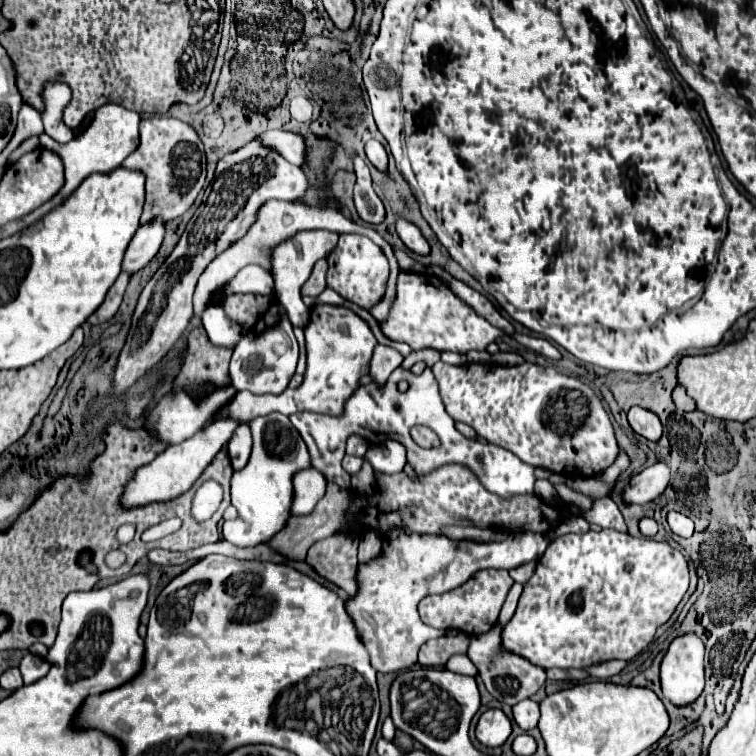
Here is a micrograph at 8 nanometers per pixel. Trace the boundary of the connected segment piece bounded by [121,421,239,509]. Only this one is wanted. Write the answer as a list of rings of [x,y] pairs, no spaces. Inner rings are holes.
[[[213,421],[211,425],[197,431],[197,435],[193,435],[191,439],[187,439],[179,445],[171,445],[165,451],[161,451],[151,463],[139,467],[135,471],[135,475],[129,479],[129,483],[125,485],[125,491],[121,495],[121,507],[131,509],[131,507],[149,505],[153,501],[169,501],[169,499],[175,499],[175,497],[183,495],[185,491],[189,491],[193,487],[195,479],[205,471],[205,467],[211,463],[211,459],[229,441],[229,435],[233,433],[233,429],[237,425],[239,423],[235,423],[235,421]]]

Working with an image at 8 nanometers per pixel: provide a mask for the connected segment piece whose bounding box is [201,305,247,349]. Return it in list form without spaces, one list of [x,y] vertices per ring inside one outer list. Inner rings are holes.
[[[209,307],[205,309],[205,315],[201,317],[203,319],[203,327],[207,331],[207,337],[213,345],[217,347],[235,347],[237,341],[247,333],[239,323],[231,321],[223,307]]]

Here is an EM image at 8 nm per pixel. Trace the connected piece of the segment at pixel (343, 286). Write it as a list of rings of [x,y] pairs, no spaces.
[[[355,233],[341,235],[337,247],[329,253],[327,261],[329,261],[327,285],[337,293],[341,293],[341,297],[357,303],[363,309],[371,309],[383,299],[389,277],[389,261],[385,253],[369,237]]]

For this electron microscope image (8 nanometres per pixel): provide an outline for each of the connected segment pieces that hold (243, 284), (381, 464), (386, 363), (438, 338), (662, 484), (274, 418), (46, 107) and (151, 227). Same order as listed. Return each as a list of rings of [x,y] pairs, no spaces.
[[[249,265],[243,267],[225,287],[227,293],[255,293],[255,295],[273,295],[273,275],[263,267]]]
[[[387,439],[379,445],[371,445],[365,453],[365,459],[371,463],[375,473],[393,475],[401,473],[405,467],[405,449],[401,449],[401,443]]]
[[[377,345],[373,359],[371,359],[371,369],[369,375],[373,377],[373,381],[377,381],[377,385],[383,385],[387,381],[387,377],[401,365],[403,355],[387,345]]]
[[[401,271],[397,279],[397,299],[393,311],[385,323],[381,323],[383,333],[393,341],[405,341],[415,351],[417,349],[437,349],[467,353],[471,349],[483,351],[489,343],[503,335],[487,319],[479,317],[467,303],[463,303],[439,277],[407,273]]]
[[[653,463],[651,467],[643,469],[639,475],[631,477],[629,485],[625,487],[623,499],[627,503],[649,503],[659,497],[671,481],[671,469],[667,463]]]
[[[269,413],[249,423],[253,435],[253,451],[247,465],[231,477],[231,503],[239,511],[235,521],[225,521],[225,541],[237,547],[255,547],[271,539],[287,523],[289,503],[293,499],[293,471],[309,467],[309,453],[299,431],[281,413]]]
[[[59,79],[45,81],[43,111],[41,111],[43,127],[47,135],[51,135],[61,143],[67,143],[67,139],[71,139],[73,135],[73,131],[63,123],[63,109],[69,105],[69,101],[71,101],[71,87],[65,81]]]
[[[153,219],[149,223],[141,225],[125,251],[121,271],[137,273],[139,269],[143,269],[157,255],[161,243],[163,243],[163,237],[165,237],[163,221]]]

